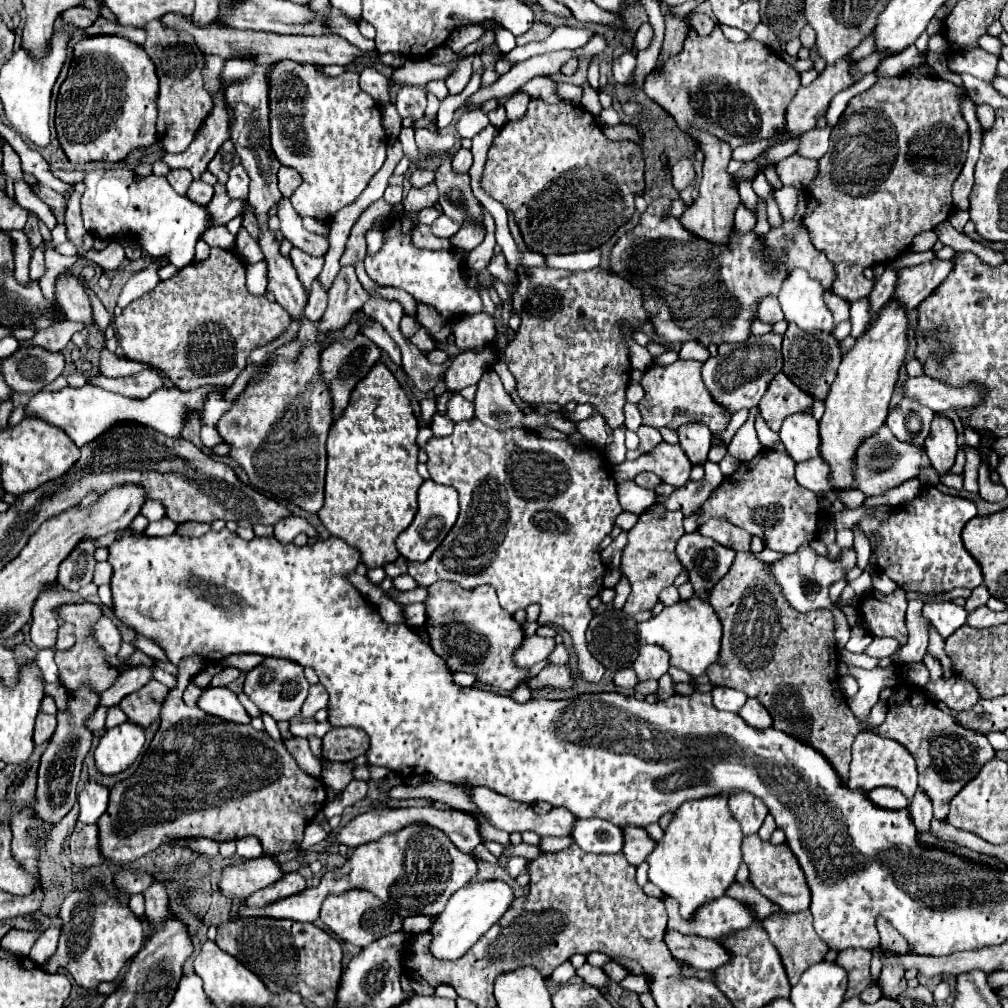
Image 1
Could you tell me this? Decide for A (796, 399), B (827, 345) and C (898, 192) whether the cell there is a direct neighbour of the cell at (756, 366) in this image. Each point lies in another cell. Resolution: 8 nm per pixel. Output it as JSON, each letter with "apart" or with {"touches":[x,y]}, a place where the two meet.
{"A":{"touches":[767,387]},"B":{"touches":[781,352]},"C":"apart"}

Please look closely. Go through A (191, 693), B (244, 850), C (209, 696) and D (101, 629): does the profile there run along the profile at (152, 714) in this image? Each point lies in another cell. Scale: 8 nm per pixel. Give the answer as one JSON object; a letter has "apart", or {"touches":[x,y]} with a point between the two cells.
{"A":"apart","B":"apart","C":"apart","D":"apart"}

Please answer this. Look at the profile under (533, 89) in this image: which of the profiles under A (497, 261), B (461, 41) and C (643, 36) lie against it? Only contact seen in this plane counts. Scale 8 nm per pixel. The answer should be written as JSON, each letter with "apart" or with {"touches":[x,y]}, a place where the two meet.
{"A":"apart","B":"apart","C":"apart"}

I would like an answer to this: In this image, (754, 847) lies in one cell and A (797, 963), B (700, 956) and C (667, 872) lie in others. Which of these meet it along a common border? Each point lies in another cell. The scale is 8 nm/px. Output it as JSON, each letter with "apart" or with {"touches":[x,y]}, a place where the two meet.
{"A":{"touches":[796,911]},"B":"apart","C":{"touches":[741,850]}}

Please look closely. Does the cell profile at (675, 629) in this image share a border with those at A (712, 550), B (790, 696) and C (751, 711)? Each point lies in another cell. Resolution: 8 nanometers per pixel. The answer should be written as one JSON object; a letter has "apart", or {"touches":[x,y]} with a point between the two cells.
{"A":{"touches":[701,598]},"B":{"touches":[721,636]},"C":"apart"}

